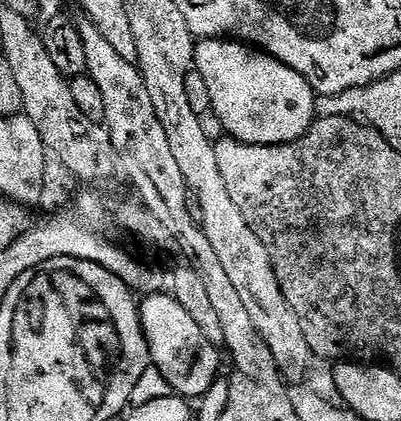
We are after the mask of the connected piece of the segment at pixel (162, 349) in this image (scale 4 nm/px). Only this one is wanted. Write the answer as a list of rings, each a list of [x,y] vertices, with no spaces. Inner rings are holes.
[[[170,292],[153,293],[142,298],[139,317],[143,320],[143,333],[151,351],[151,365],[169,379],[172,390],[184,399],[201,399],[213,387],[220,376],[220,346],[207,338],[208,330],[185,311],[181,303]],[[219,348],[219,349],[218,349]]]

